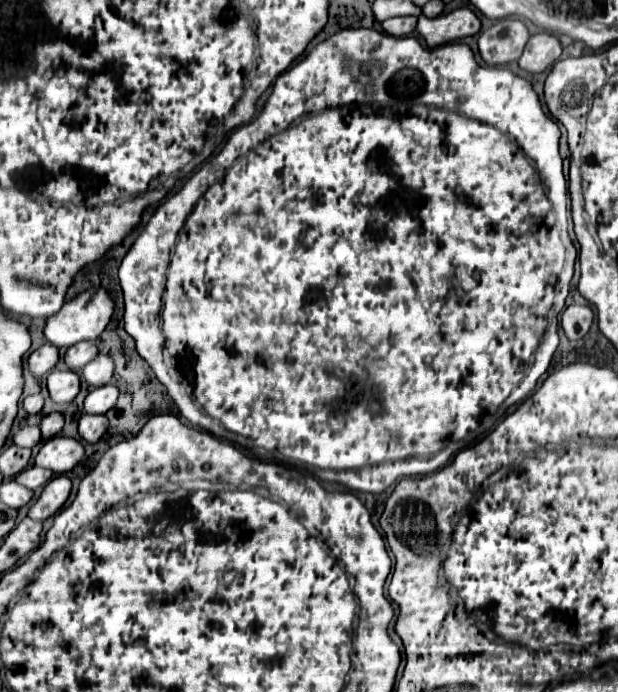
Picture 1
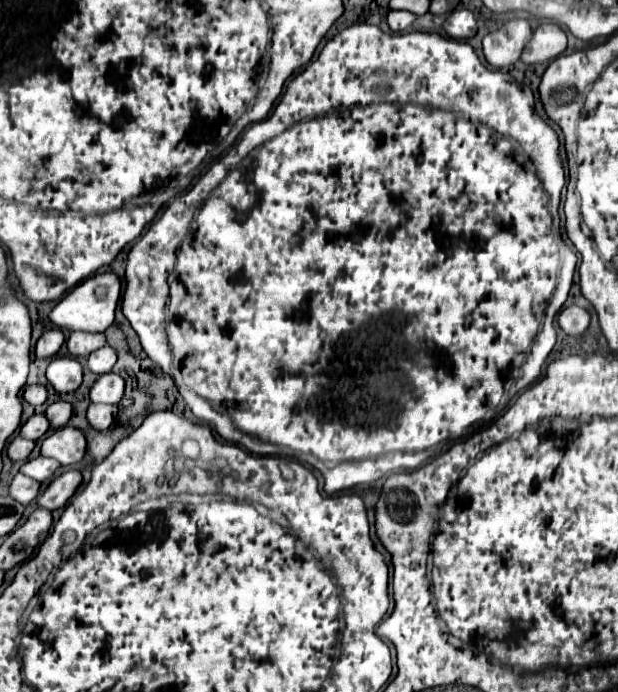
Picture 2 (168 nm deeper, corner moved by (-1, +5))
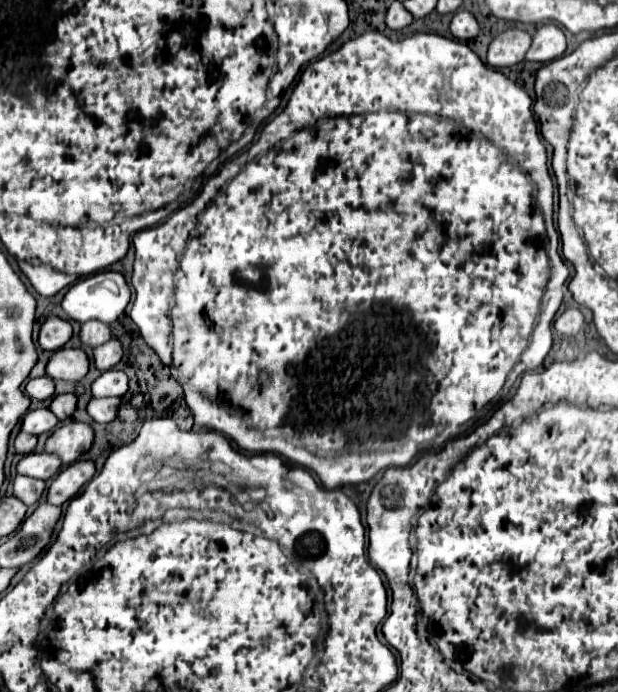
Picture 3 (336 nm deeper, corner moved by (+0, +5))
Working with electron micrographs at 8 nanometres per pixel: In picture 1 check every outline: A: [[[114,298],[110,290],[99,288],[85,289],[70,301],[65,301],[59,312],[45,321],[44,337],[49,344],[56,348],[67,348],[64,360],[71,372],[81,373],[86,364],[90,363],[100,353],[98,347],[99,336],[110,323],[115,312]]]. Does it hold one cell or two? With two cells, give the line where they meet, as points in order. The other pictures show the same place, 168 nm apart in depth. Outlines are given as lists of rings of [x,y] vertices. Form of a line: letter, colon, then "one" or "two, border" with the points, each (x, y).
A: two, border (96, 342), (94, 340), (78, 341), (67, 348)

